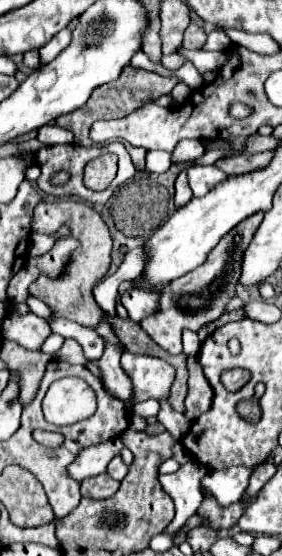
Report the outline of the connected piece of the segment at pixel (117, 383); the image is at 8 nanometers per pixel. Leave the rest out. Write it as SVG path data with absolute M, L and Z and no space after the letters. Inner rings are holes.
M107 322L101 324L101 328L97 328L97 332L101 336L105 336L105 340L107 340L105 354L97 360L97 366L99 366L99 372L101 372L101 382L103 382L107 392L111 392L115 398L125 402L127 408L131 408L135 404L133 384L131 384L129 376L123 372L123 368L119 364L119 358L121 358L119 340L113 336L113 330L109 328Z

